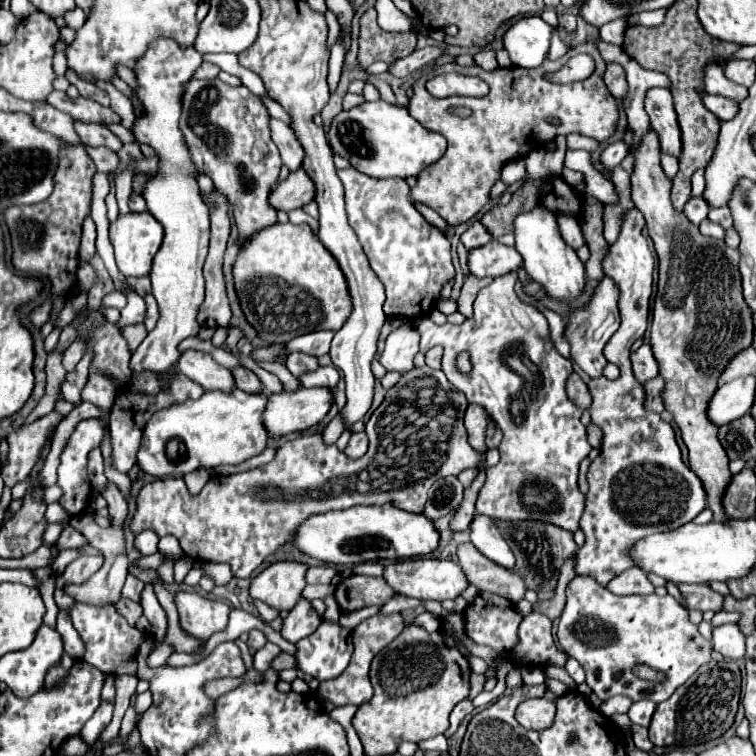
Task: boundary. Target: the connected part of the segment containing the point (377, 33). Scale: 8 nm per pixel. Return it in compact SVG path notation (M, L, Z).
M375 9L366 10L360 18L360 50L358 64L366 70L370 64L382 60L386 64L411 54L417 45L417 34L414 32L384 32L376 22Z

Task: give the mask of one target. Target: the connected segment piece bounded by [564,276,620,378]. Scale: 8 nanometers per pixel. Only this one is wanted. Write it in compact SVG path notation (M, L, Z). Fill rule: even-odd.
M604 276L604 280L598 284L590 304L584 308L584 310L578 310L570 316L568 320L568 326L566 326L566 340L570 344L570 354L572 354L572 360L590 376L590 378L600 378L602 376L602 368L606 366L606 358L602 354L602 348L604 344L608 342L608 338L618 330L620 326L620 316L618 316L618 306L616 306L616 300L618 300L618 288L616 284ZM602 328L602 336L596 336L594 332Z

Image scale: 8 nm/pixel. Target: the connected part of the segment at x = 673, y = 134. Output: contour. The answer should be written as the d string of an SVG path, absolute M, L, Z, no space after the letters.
M650 88L646 92L644 110L650 116L650 126L658 134L664 154L680 158L682 134L678 126L678 116L674 110L674 100L670 88Z

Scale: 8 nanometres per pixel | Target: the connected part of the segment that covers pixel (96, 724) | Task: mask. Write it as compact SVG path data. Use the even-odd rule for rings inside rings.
M102 700L102 706L98 706L98 710L94 712L94 716L86 722L86 726L82 728L80 736L84 738L84 742L88 744L94 744L100 736L100 732L110 724L112 720L112 710L114 710L114 704Z

